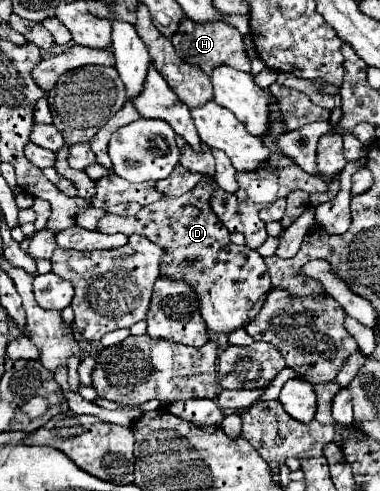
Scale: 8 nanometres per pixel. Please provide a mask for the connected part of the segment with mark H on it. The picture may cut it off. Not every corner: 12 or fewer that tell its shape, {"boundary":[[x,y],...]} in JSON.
{"boundary":[[181,20],[181,60],[207,76],[221,64],[251,72],[243,36],[225,22]]}

